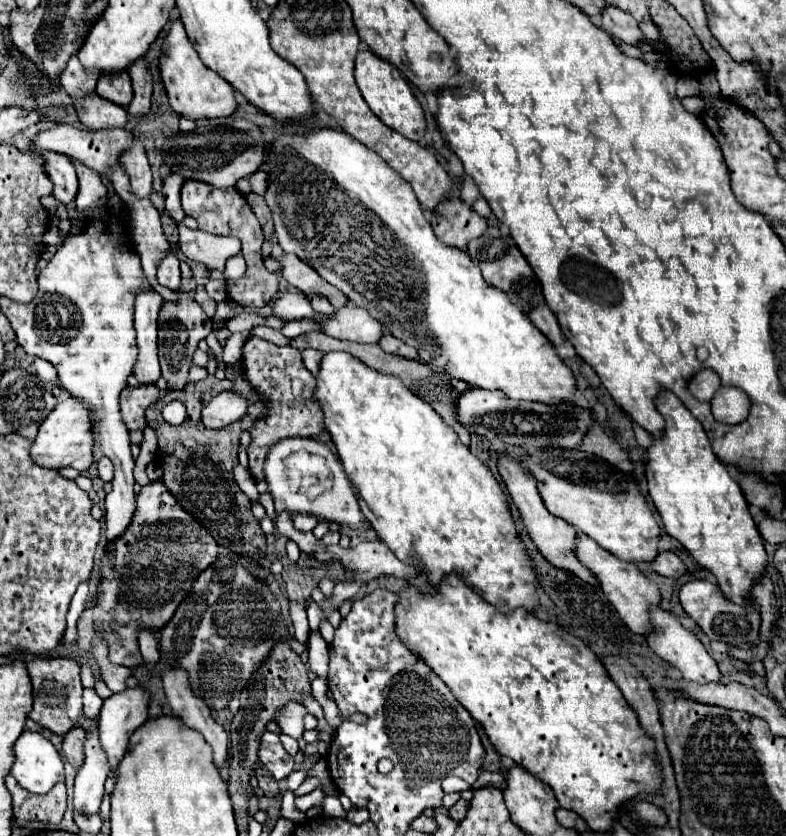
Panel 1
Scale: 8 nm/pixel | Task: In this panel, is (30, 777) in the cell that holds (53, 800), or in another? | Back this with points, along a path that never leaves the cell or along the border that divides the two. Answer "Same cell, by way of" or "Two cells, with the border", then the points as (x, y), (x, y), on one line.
Two cells, with the border (10, 773), (15, 777), (19, 786), (27, 792), (31, 792), (31, 794), (47, 794), (60, 781), (63, 781)

